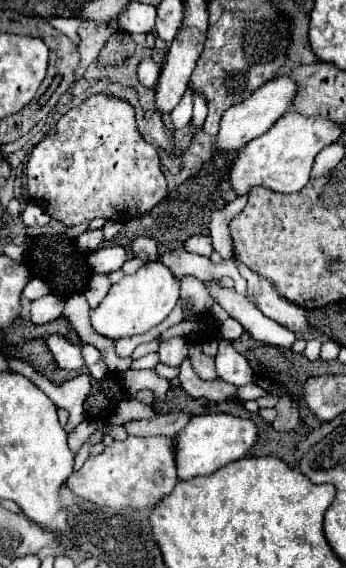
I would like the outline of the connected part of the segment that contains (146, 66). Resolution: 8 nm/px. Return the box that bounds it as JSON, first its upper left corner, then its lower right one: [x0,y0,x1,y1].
[139,59,161,89]

